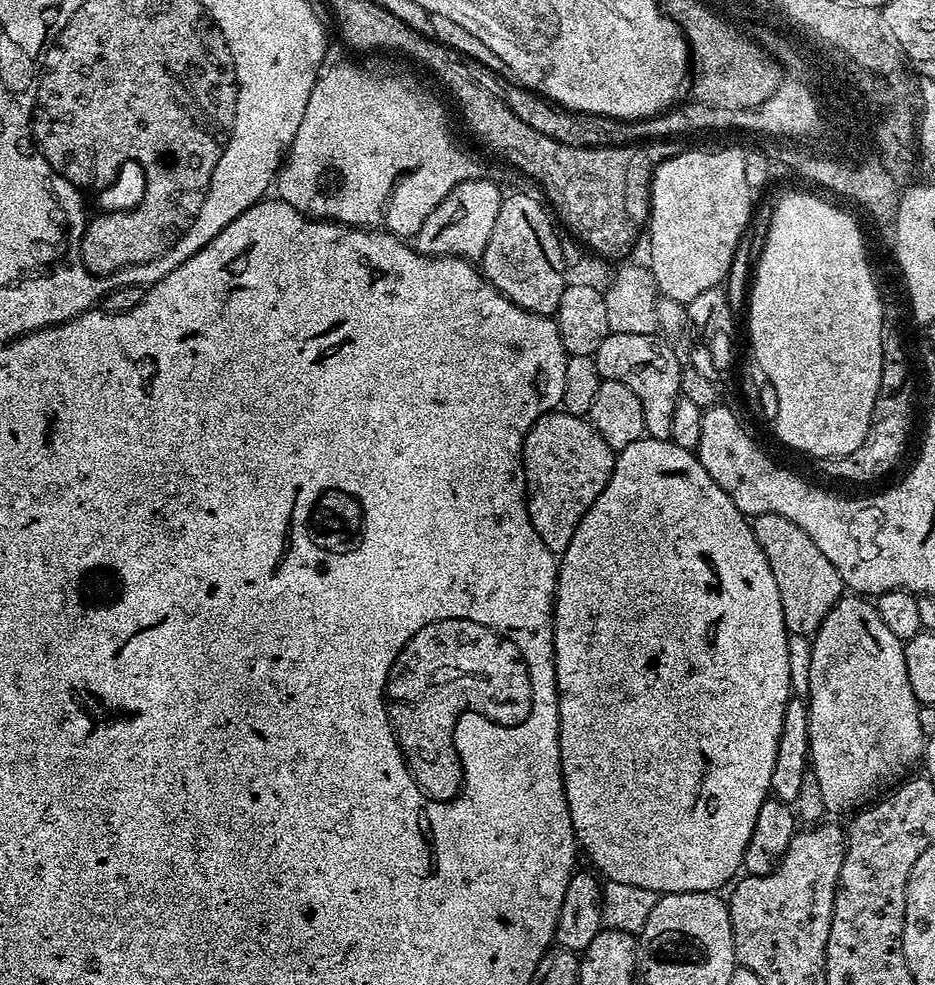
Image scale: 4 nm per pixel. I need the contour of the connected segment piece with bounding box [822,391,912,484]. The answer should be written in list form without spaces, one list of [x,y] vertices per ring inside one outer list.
[[[907,391],[882,394],[872,411],[871,428],[857,450],[838,457],[825,457],[824,472],[832,478],[862,484],[888,473],[898,462],[912,430],[912,402]]]

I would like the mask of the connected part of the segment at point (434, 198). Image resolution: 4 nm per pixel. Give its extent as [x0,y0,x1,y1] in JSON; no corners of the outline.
[274,60,489,238]

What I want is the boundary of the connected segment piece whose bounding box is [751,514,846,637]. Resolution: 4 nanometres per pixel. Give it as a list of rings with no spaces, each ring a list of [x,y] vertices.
[[[762,514],[751,521],[752,533],[762,546],[766,554],[766,562],[770,562],[770,574],[774,574],[774,582],[778,582],[778,598],[782,598],[782,618],[789,633],[793,636],[811,637],[822,626],[826,614],[839,602],[841,596],[845,595],[846,589],[838,570],[830,566],[830,561],[818,546],[814,546],[813,540],[806,534],[806,530],[798,530],[790,518],[782,518],[782,514]]]

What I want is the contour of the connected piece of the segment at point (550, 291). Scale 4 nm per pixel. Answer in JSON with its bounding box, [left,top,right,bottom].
[482,192,566,316]

